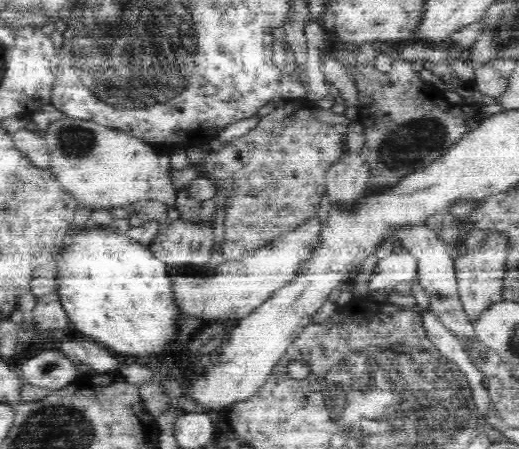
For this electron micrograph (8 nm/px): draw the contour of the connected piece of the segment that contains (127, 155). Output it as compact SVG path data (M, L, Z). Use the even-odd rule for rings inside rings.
M61 116L59 120L51 120L47 130L39 132L44 140L46 150L46 170L52 174L55 184L61 192L68 194L80 208L112 209L118 206L131 206L141 199L162 200L173 207L176 194L169 177L169 155L159 153L153 147L139 142L136 138L115 132L88 120Z

